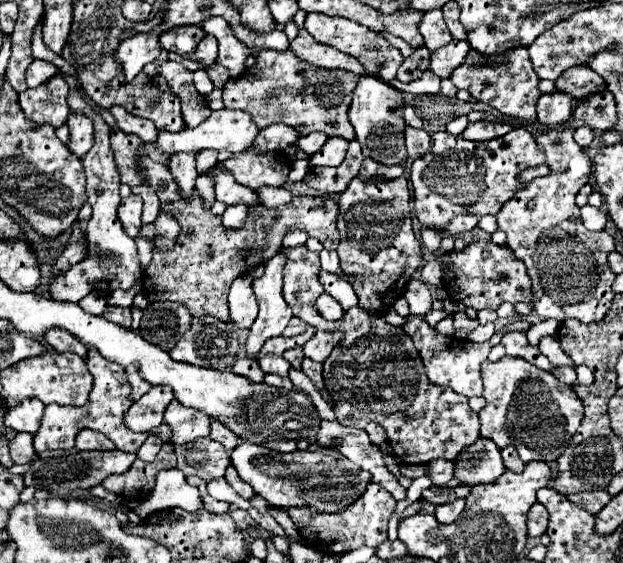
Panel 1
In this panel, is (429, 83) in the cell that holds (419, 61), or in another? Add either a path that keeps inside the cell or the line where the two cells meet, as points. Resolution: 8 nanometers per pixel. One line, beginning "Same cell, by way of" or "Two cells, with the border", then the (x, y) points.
Two cells, with the border (397, 78), (399, 79), (399, 81), (403, 83), (409, 83), (411, 81), (418, 79), (419, 77), (422, 77), (422, 74), (429, 68)

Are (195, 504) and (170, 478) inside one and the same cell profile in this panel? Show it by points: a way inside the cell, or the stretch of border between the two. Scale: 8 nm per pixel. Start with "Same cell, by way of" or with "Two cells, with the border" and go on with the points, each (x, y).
Same cell, by way of (178, 494)

